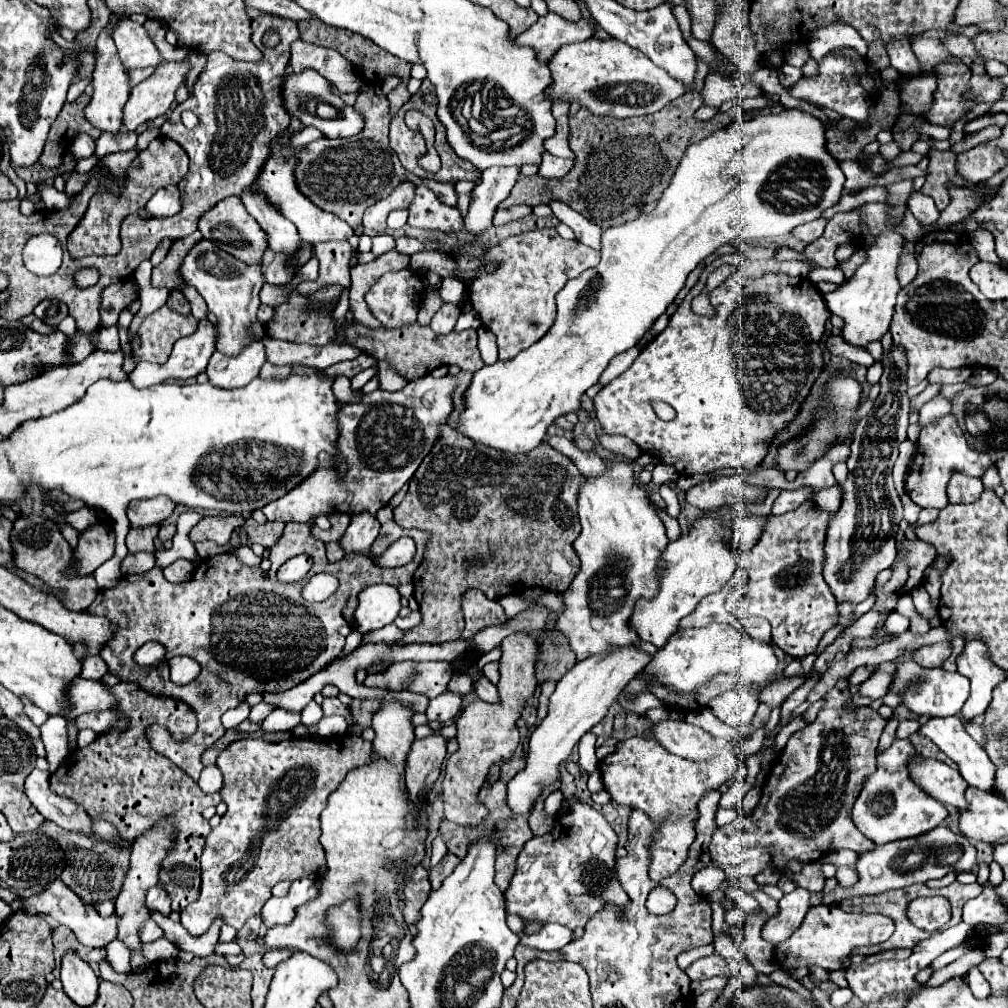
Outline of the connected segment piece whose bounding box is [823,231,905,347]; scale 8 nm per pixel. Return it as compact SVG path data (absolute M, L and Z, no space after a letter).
M885 231L877 235L875 245L867 249L867 261L855 271L855 275L837 291L827 293L823 297L827 303L827 309L845 321L841 329L841 337L845 339L845 343L855 347L867 347L871 341L879 341L887 333L893 317L895 295L901 289L895 267L897 267L903 243L905 239L897 231Z

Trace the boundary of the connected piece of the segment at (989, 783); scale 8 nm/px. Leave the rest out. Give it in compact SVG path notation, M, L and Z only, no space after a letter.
M953 715L953 717L931 717L927 723L923 723L923 725L919 727L917 733L923 735L923 737L927 737L927 739L931 739L945 755L951 757L951 759L957 763L961 777L963 777L969 785L977 785L977 787L981 787L981 789L985 789L985 791L993 791L995 765L993 765L991 759L987 757L985 749L983 749L977 741L973 741L973 739L969 737L969 733L967 733L965 727L963 727L963 721L957 719L957 715Z

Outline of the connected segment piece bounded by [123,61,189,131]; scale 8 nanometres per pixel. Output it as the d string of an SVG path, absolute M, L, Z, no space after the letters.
M187 61L159 65L149 79L131 89L129 101L123 107L123 125L129 131L135 131L141 123L167 113L187 71Z

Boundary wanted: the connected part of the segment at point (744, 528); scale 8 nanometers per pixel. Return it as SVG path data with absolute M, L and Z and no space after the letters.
M739 517L733 521L733 543L731 547L739 553L747 553L755 547L763 523L767 517Z

